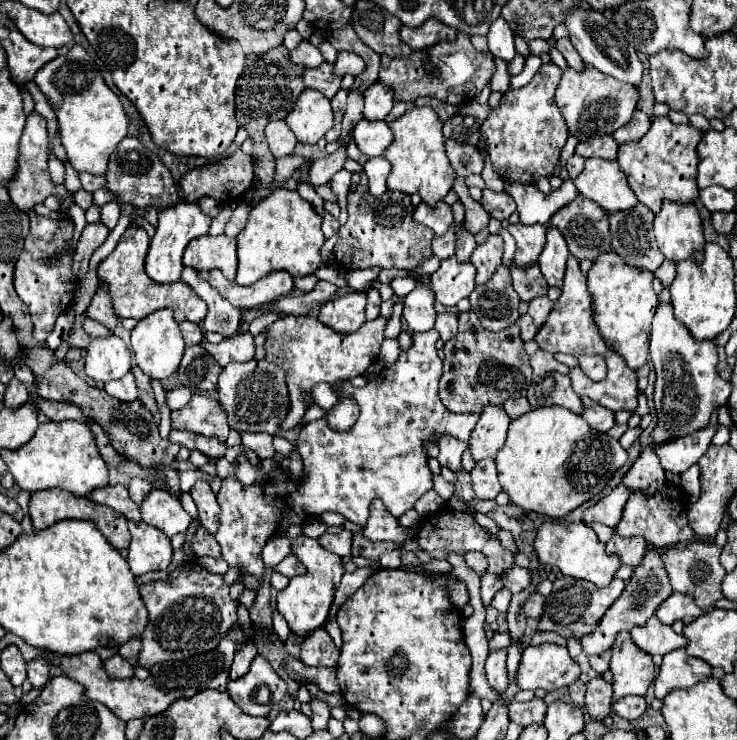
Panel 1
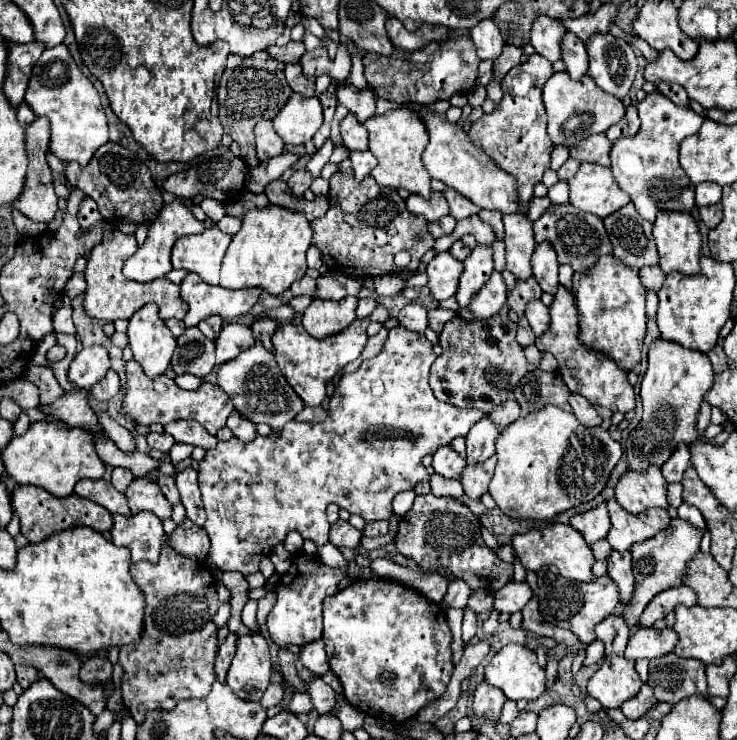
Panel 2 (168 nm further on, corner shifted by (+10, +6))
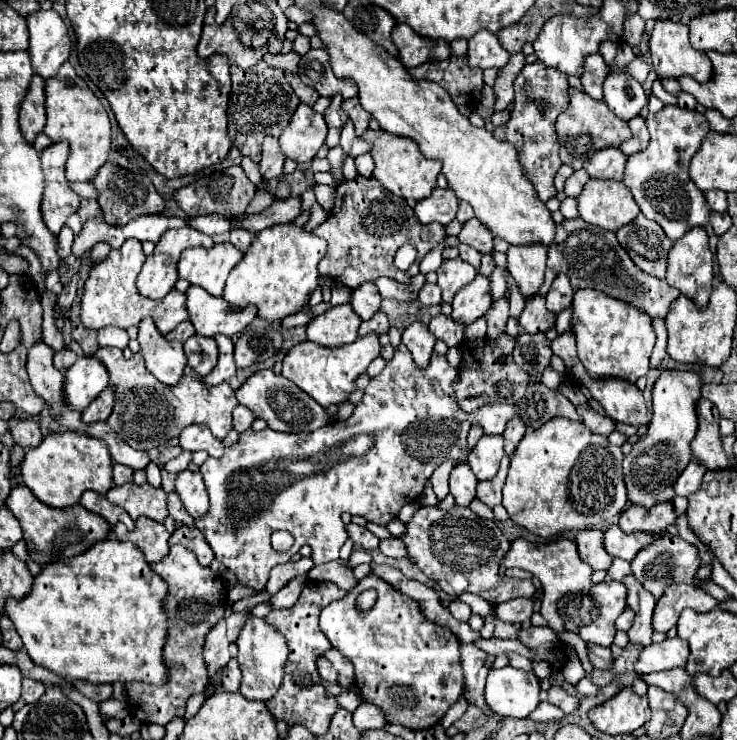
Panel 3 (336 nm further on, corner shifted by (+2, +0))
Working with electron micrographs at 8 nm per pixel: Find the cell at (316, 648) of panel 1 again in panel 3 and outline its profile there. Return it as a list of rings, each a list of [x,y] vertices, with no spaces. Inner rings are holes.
[[[320,658],[320,660],[318,660],[318,672],[320,672],[320,676],[322,676],[326,682],[330,682],[330,684],[336,684],[336,682],[338,682],[338,674],[336,674],[336,670],[332,668],[330,660]]]

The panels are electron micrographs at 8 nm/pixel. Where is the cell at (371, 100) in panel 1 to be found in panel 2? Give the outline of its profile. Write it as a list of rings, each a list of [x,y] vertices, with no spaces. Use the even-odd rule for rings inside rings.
[[[346,86],[338,90],[338,100],[344,104],[360,122],[372,118],[376,114],[376,96],[370,88]]]

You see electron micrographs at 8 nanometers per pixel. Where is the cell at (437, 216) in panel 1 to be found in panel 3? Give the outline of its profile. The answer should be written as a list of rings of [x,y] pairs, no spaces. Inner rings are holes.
[[[434,188],[432,196],[428,196],[426,200],[420,200],[414,208],[422,224],[440,222],[444,226],[456,218],[456,210],[458,210],[458,198],[450,188],[446,190]]]

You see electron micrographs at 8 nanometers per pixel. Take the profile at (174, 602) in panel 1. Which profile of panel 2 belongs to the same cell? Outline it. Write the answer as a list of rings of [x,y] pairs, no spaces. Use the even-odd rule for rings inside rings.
[[[164,546],[160,560],[156,564],[138,562],[130,566],[130,574],[136,586],[146,598],[144,612],[144,632],[136,644],[120,648],[120,664],[124,666],[122,678],[122,700],[136,722],[144,720],[148,710],[172,710],[180,700],[206,696],[212,688],[214,676],[214,658],[218,656],[218,626],[214,624],[214,614],[220,606],[216,594],[216,580],[212,572],[192,558],[176,554],[170,546]]]

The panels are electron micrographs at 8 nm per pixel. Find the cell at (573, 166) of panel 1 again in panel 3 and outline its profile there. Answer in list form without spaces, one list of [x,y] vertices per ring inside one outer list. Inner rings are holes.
[[[582,168],[582,170],[576,170],[576,172],[566,180],[564,192],[566,192],[570,198],[578,198],[580,192],[582,192],[582,188],[584,188],[584,184],[586,184],[588,180],[590,180],[590,176],[586,174],[584,168]]]

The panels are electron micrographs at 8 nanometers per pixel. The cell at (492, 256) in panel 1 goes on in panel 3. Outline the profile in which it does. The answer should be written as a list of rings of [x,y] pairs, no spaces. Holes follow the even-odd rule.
[[[480,274],[468,284],[464,286],[452,302],[452,320],[462,322],[462,324],[472,324],[474,320],[482,318],[488,308],[492,306],[492,298],[490,298],[490,280],[482,278]]]

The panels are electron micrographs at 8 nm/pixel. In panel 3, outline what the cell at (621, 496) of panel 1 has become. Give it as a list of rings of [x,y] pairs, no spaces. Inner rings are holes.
[[[580,530],[576,536],[580,560],[586,562],[592,570],[608,570],[612,564],[610,554],[606,554],[602,546],[604,534],[600,530]]]

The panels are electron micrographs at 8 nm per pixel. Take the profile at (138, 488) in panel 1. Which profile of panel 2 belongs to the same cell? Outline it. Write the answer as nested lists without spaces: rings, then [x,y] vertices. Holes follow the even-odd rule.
[[[114,468],[112,472],[112,486],[120,492],[126,492],[126,488],[130,486],[130,482],[134,480],[132,472],[128,468]]]

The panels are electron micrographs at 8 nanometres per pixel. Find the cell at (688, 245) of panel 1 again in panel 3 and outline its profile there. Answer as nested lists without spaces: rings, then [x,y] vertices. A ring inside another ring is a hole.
[[[694,228],[686,232],[686,236],[678,240],[670,250],[666,282],[678,288],[684,296],[688,296],[698,308],[706,308],[712,292],[712,280],[714,280],[714,256],[708,246],[708,234],[704,232],[704,228]]]

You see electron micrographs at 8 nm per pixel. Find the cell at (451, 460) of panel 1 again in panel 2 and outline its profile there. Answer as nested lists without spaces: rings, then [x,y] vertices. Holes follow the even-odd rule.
[[[442,446],[442,448],[436,450],[434,460],[432,460],[432,466],[434,466],[434,470],[436,470],[438,474],[442,474],[444,478],[454,478],[454,480],[458,480],[462,468],[466,466],[466,460],[460,458],[452,446]]]

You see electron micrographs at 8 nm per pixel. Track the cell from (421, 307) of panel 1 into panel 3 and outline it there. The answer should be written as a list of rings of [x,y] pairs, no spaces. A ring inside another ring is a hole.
[[[412,322],[404,332],[402,332],[402,344],[412,352],[414,364],[418,368],[426,368],[430,364],[432,352],[436,338],[426,330],[426,324],[422,322]]]

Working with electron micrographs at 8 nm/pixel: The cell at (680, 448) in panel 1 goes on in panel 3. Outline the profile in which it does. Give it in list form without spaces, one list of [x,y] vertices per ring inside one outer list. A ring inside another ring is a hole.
[[[690,462],[690,464],[686,466],[686,470],[680,474],[680,478],[676,480],[676,484],[674,484],[676,494],[678,494],[678,496],[690,496],[690,494],[694,494],[694,492],[700,488],[700,484],[702,484],[704,472],[706,472],[706,470],[704,470],[702,466]]]

